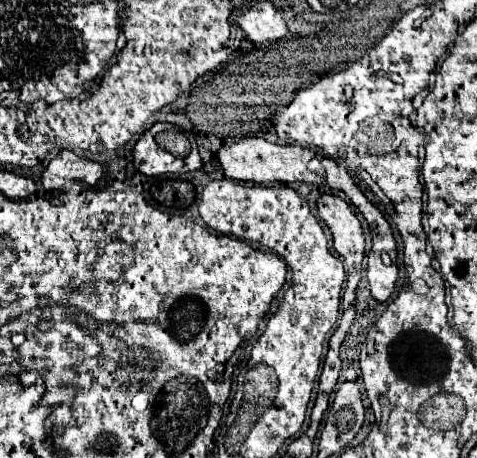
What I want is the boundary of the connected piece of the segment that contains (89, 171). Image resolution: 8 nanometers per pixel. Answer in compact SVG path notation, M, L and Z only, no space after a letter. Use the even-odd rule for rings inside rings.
M62 150L56 158L50 160L48 168L44 170L42 184L46 190L62 188L70 180L94 186L100 180L102 172L104 172L102 164L92 162L88 158L80 158L72 150Z

